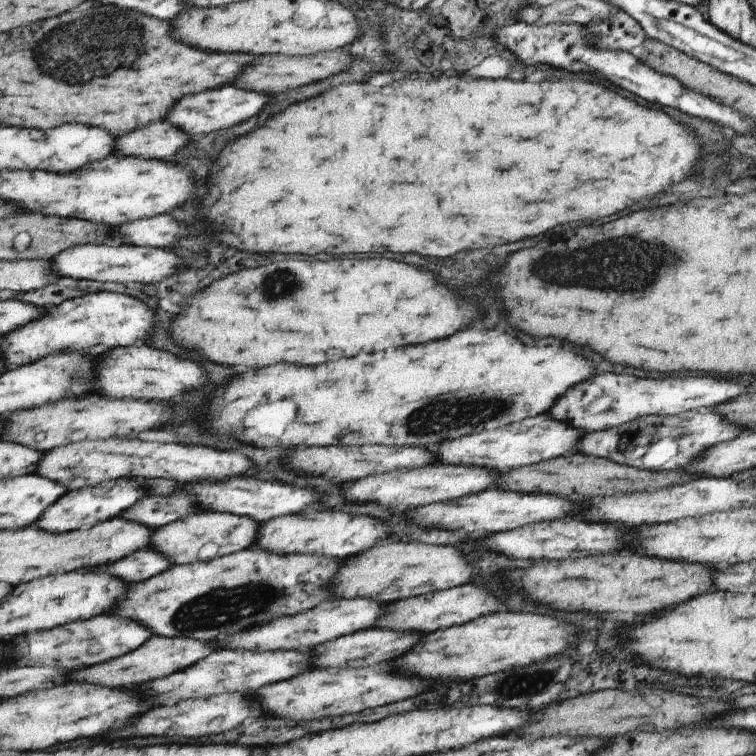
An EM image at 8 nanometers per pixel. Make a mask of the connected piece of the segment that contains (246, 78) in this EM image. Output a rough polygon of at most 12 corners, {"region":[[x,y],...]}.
{"region":[[349,52],[253,55],[232,85],[277,94],[351,66]]}

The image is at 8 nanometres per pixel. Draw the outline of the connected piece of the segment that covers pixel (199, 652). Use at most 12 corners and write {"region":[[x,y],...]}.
{"region":[[151,636],[143,646],[73,674],[77,682],[133,686],[215,652],[215,644]]}

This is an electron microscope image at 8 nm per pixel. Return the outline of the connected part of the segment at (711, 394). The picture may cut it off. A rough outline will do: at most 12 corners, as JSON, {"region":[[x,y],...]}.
{"region":[[593,374],[551,406],[579,432],[711,408],[747,386]]}

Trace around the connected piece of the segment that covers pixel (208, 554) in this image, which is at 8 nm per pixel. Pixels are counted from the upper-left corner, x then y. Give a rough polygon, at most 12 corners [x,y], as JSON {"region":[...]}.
{"region":[[200,510],[151,529],[175,564],[249,548],[247,516]]}

